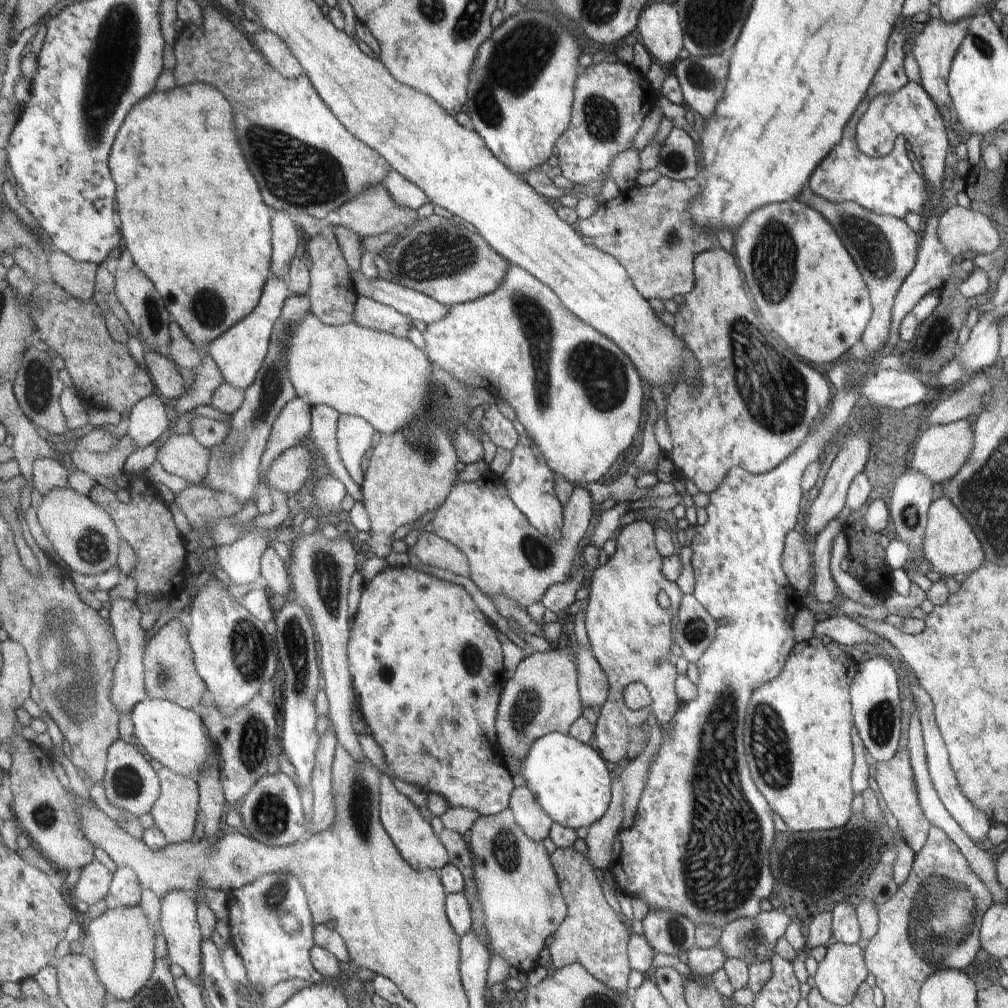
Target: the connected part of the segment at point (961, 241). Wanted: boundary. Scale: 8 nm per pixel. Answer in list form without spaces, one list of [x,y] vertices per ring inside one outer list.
[[[959,205],[940,212],[937,236],[951,258],[967,250],[990,254],[1000,245],[998,230],[985,215]]]

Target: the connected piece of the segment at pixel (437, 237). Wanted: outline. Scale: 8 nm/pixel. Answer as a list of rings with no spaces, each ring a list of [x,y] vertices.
[[[432,214],[427,218],[420,218],[418,223],[404,233],[391,245],[388,264],[395,283],[425,293],[446,307],[476,301],[488,294],[494,293],[506,279],[511,263],[499,254],[477,231],[470,232],[463,226],[461,218],[452,216],[443,218]]]

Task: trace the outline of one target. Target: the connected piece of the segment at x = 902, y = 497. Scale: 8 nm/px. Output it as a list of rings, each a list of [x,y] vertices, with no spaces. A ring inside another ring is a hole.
[[[911,468],[900,472],[893,483],[888,506],[891,524],[897,535],[896,540],[904,542],[910,548],[911,560],[909,563],[917,567],[914,560],[918,562],[922,554],[922,540],[927,522],[926,512],[933,500],[931,497],[933,484],[922,472]]]

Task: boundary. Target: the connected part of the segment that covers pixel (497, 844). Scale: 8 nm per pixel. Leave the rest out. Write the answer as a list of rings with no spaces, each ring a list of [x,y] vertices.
[[[510,808],[496,815],[479,817],[468,841],[474,853],[476,883],[486,914],[486,927],[490,933],[493,953],[501,956],[510,966],[528,973],[543,963],[550,938],[562,926],[568,915],[568,906],[562,893],[561,882],[555,872],[543,841],[531,840],[515,820]]]

